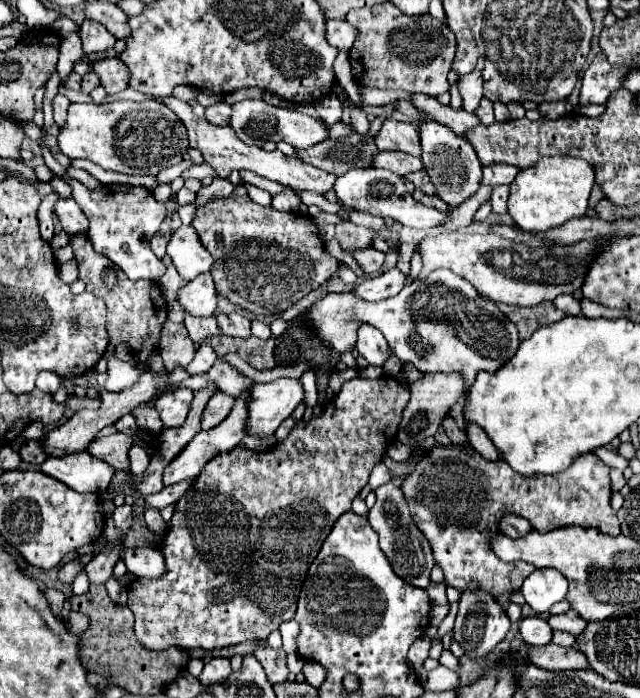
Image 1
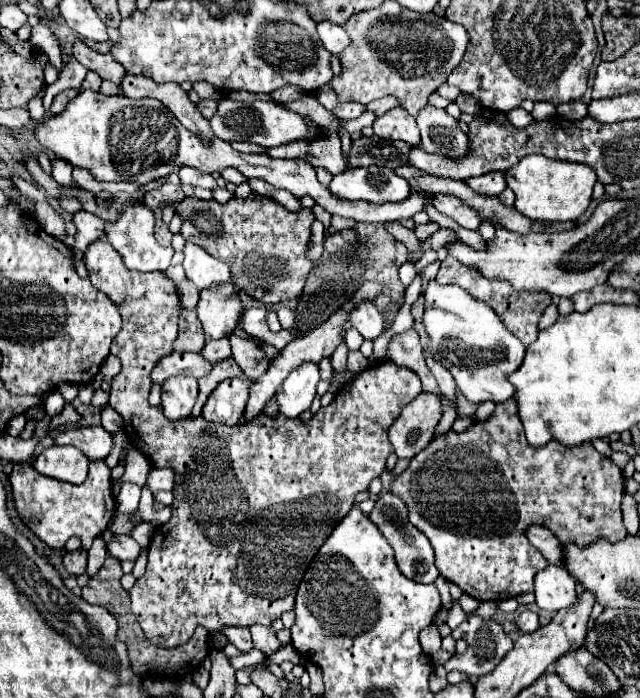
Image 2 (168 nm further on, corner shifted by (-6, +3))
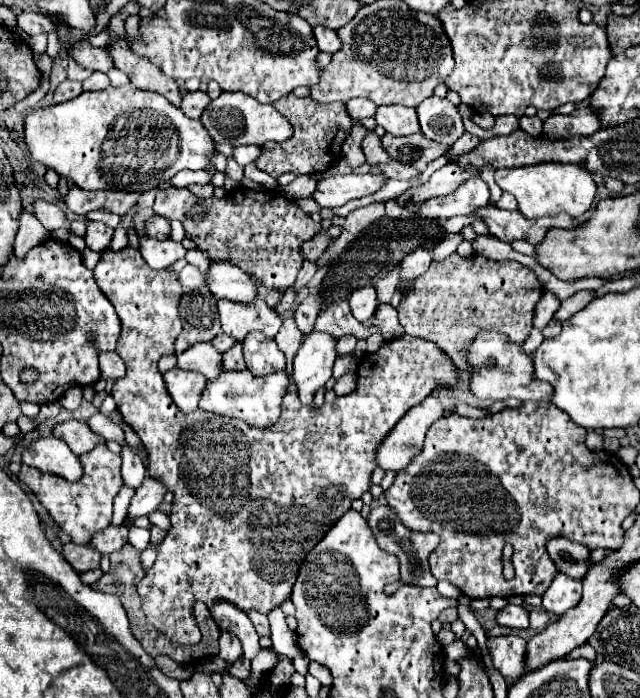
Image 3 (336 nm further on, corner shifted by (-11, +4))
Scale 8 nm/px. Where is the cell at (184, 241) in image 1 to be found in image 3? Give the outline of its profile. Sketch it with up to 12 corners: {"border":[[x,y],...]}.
{"border":[[212,261],[206,275],[216,299],[252,305],[256,281],[240,267]]}

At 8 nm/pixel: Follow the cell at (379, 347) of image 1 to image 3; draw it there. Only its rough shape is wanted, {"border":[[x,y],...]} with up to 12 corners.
{"border":[[358,287],[350,295],[352,315],[362,323],[378,307],[376,289]]}

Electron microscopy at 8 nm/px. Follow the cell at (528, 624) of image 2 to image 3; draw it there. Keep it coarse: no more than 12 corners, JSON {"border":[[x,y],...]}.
{"border":[[508,603],[496,613],[496,623],[528,629],[528,611]]}

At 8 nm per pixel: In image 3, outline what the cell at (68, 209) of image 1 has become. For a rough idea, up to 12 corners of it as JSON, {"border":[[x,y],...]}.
{"border":[[88,223],[86,245],[92,251],[110,247],[114,229]]}

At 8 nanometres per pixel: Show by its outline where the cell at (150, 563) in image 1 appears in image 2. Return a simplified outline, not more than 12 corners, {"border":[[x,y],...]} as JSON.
{"border":[[129,534],[115,536],[107,548],[117,560],[135,562],[143,552]]}

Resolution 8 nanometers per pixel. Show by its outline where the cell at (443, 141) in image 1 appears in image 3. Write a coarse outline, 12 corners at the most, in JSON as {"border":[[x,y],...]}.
{"border":[[432,95],[416,105],[422,133],[452,145],[464,133],[448,99]]}

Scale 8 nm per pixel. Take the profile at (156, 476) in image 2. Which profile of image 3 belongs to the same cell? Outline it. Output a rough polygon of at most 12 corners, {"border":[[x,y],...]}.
{"border":[[146,477],[128,507],[128,523],[150,515],[162,503],[166,487]]}

